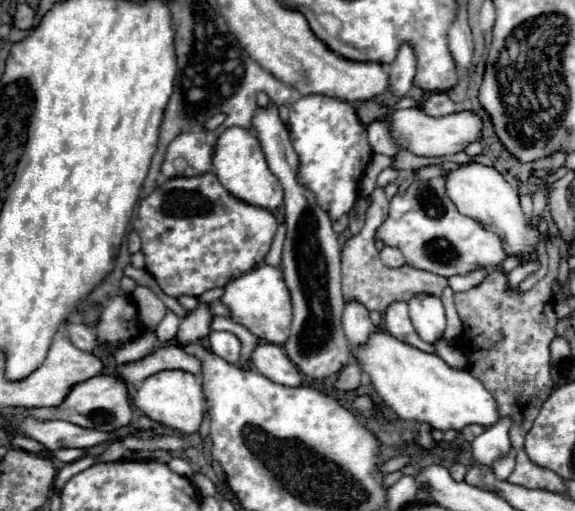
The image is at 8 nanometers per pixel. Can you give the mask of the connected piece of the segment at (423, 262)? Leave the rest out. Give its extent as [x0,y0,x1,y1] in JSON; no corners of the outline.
[375,164,505,276]

